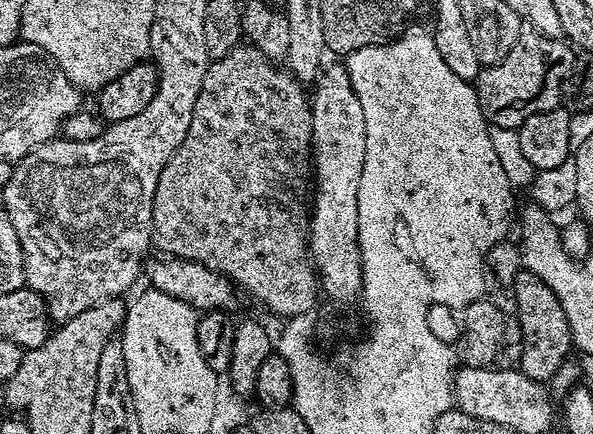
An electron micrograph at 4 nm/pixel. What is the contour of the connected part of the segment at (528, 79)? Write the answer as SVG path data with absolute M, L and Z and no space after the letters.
M527 27L501 63L486 66L474 82L475 94L488 126L518 130L529 115L560 108L563 81L573 67L576 50L566 40L546 37Z

